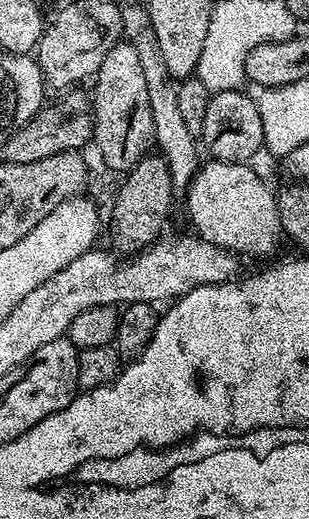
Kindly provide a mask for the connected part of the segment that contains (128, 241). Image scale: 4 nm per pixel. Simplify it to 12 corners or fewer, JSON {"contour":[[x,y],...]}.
{"contour":[[161,155],[124,174],[111,220],[112,248],[154,244],[175,190]]}

